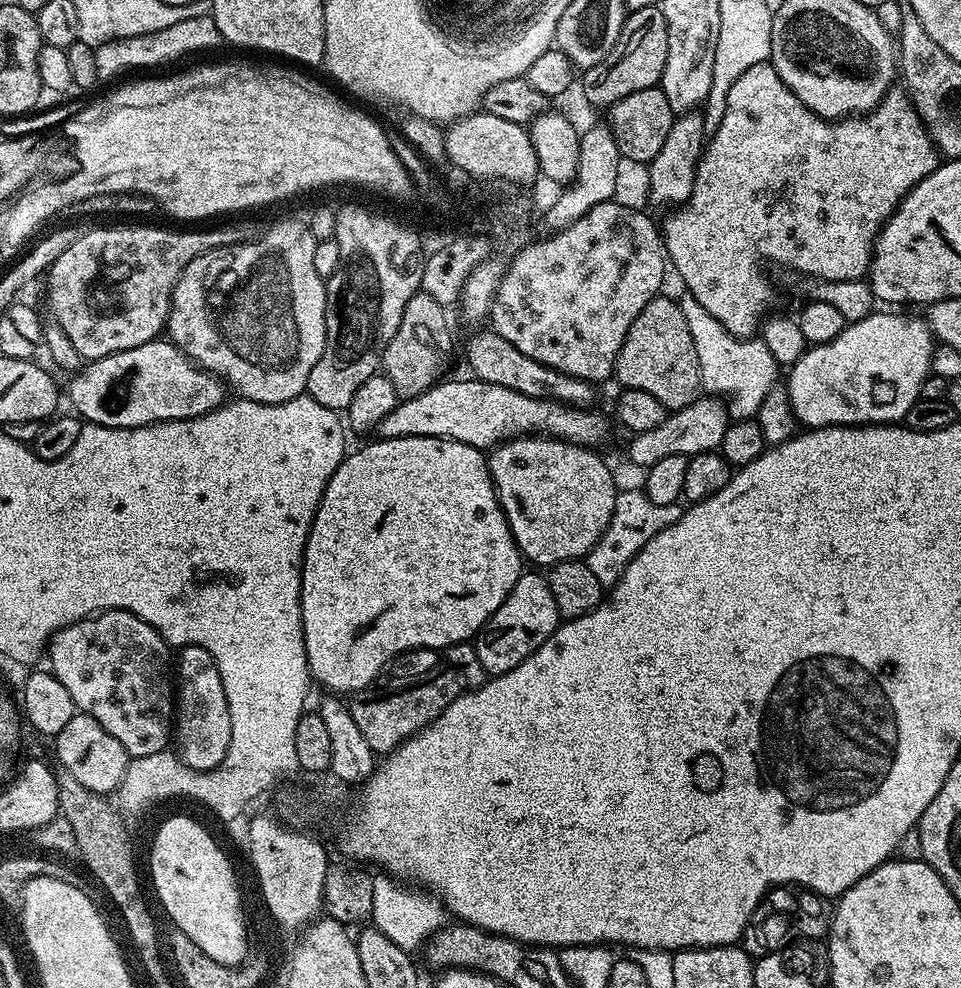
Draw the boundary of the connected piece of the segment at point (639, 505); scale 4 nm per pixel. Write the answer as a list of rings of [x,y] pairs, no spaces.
[[[639,487],[628,488],[617,491],[616,501],[614,502],[614,514],[610,514],[610,522],[598,538],[598,542],[590,549],[587,554],[586,562],[590,566],[590,571],[594,578],[605,588],[610,590],[622,578],[626,566],[636,557],[638,552],[666,526],[674,526],[682,518],[684,508],[679,503],[658,506],[658,502],[650,502],[650,498]]]

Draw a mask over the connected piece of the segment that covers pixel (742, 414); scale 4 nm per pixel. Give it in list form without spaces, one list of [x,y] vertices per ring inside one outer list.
[[[687,290],[678,303],[686,315],[686,326],[697,351],[701,389],[718,398],[726,399],[729,417],[735,420],[753,419],[769,390],[777,385],[780,365],[759,337],[739,337],[728,330],[698,303]]]

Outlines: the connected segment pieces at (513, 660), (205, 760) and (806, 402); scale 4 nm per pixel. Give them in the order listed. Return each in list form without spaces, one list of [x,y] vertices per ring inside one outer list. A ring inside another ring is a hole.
[[[521,571],[518,582],[514,582],[514,590],[506,594],[502,606],[494,610],[494,614],[475,637],[478,662],[482,662],[489,677],[501,676],[514,670],[518,662],[530,658],[530,654],[534,654],[534,650],[538,650],[538,646],[542,646],[542,642],[546,642],[546,638],[550,638],[550,634],[554,634],[554,630],[562,623],[547,575],[539,576],[536,572],[539,571]]]
[[[193,644],[179,649],[174,660],[174,748],[181,762],[198,771],[209,771],[218,766],[222,758],[226,758],[226,750],[230,750],[230,706],[226,702],[222,674],[218,674],[212,655]]]
[[[873,310],[866,318],[845,323],[842,334],[825,344],[814,344],[787,369],[788,397],[797,425],[809,428],[894,424],[920,399],[922,382],[932,372],[934,337],[927,319],[903,316],[900,310]]]

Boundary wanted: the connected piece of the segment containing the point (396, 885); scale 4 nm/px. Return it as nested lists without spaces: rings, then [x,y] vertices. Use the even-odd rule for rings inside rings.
[[[387,874],[375,875],[373,879],[371,923],[396,946],[406,949],[409,954],[413,953],[419,947],[421,949],[432,936],[445,927],[448,911],[438,896],[426,890],[412,892],[408,889],[411,887]]]

